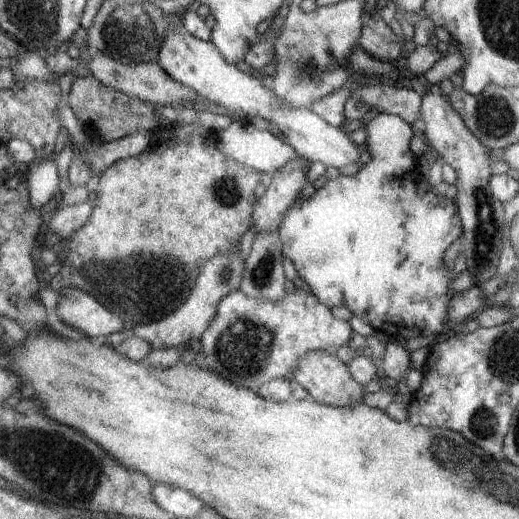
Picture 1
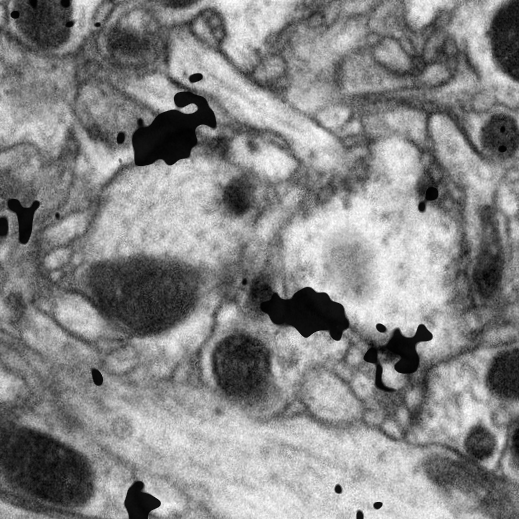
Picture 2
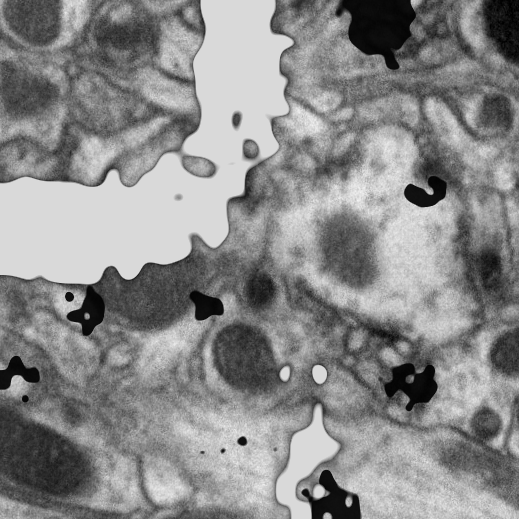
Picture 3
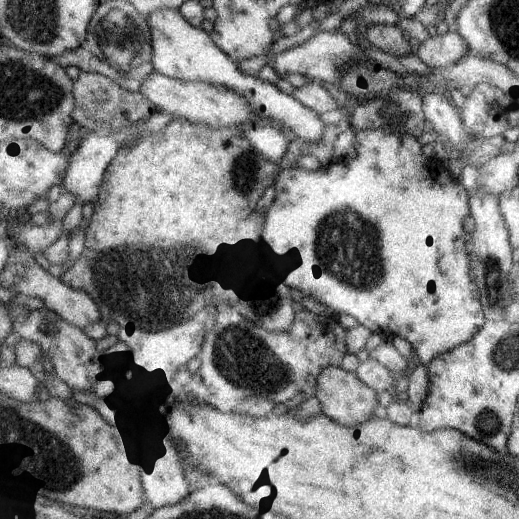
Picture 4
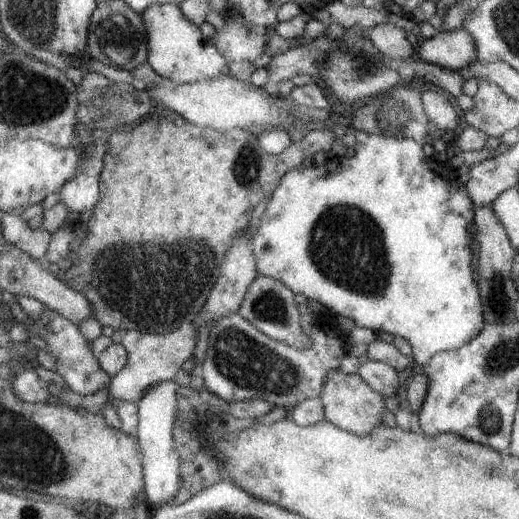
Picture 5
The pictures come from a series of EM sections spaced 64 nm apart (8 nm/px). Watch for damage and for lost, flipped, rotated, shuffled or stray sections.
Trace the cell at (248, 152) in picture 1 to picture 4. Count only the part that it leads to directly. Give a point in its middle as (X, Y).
(267, 139)

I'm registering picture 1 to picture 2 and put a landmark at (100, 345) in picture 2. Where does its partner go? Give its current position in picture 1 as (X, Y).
(101, 339)

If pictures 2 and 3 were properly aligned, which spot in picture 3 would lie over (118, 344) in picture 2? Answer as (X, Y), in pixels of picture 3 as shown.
(119, 337)

